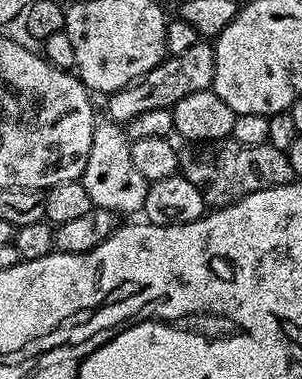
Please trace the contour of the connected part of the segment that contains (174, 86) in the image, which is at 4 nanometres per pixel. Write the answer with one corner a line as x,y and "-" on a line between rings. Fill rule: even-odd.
200,38
186,54
168,56
154,70
142,74
140,80
135,80
132,84
127,84
122,90
111,93
107,97
108,112
107,119
113,120
121,126
126,126
138,114
146,114
146,110
162,110
163,108
173,108
182,98
189,94
209,91
214,82
214,70
216,69
216,49
207,39

